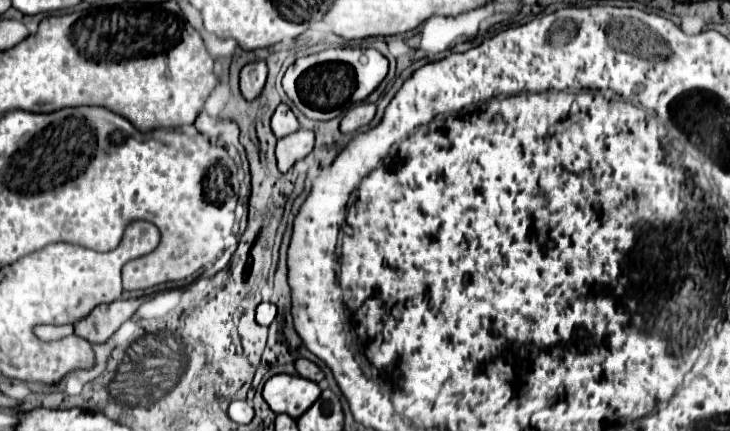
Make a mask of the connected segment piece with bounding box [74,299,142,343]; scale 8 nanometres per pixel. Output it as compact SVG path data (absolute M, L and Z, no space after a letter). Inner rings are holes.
M118 299L92 309L82 321L74 323L74 333L90 343L104 343L110 335L128 321L140 307L142 299Z

